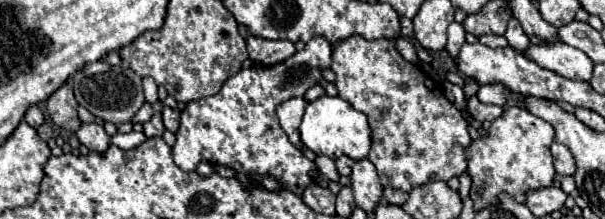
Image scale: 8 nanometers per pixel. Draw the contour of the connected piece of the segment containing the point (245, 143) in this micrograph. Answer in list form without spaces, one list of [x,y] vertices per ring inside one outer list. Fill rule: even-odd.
[[[315,36],[291,58],[273,66],[243,68],[223,82],[219,94],[187,102],[181,112],[181,126],[175,134],[175,164],[185,172],[193,172],[199,162],[227,166],[245,188],[263,188],[259,182],[251,180],[251,176],[271,176],[279,180],[281,190],[289,190],[297,196],[309,186],[327,188],[329,178],[325,174],[319,172],[317,180],[311,178],[311,172],[317,170],[315,162],[291,146],[287,134],[283,134],[279,126],[275,110],[289,98],[305,96],[305,92],[323,78],[321,72],[329,66],[331,46],[323,36]]]

